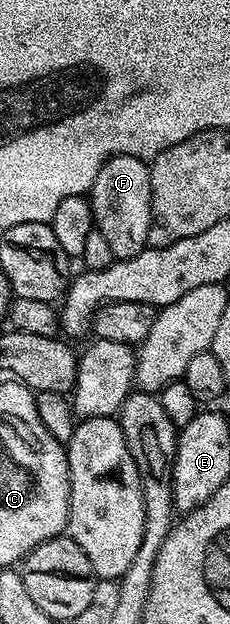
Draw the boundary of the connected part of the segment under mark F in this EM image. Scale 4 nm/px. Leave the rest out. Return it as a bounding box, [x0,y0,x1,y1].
[87,155,151,260]

